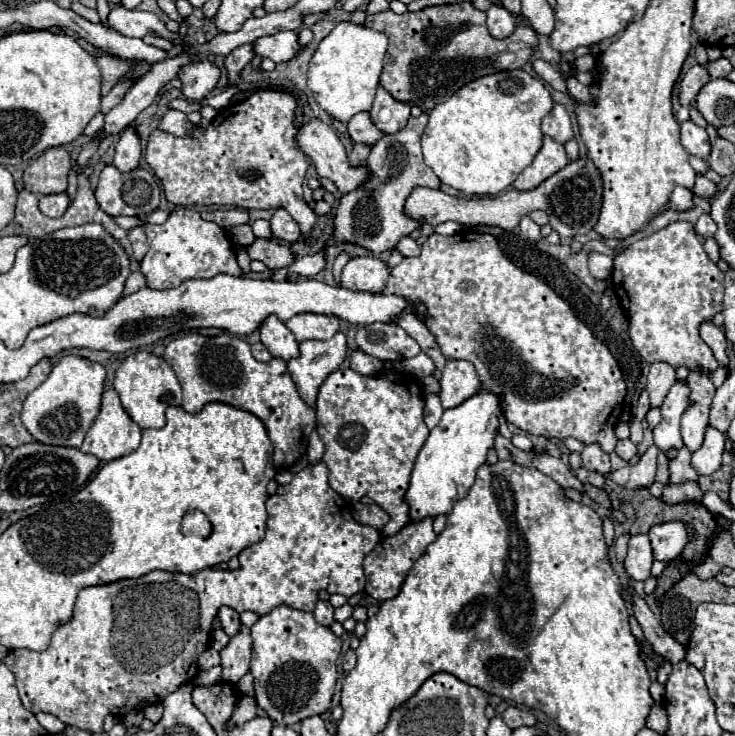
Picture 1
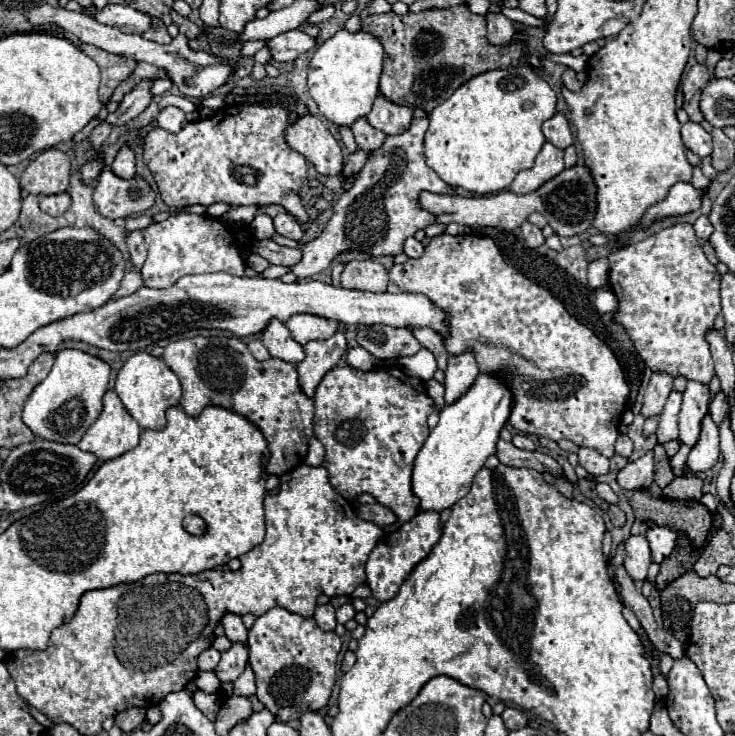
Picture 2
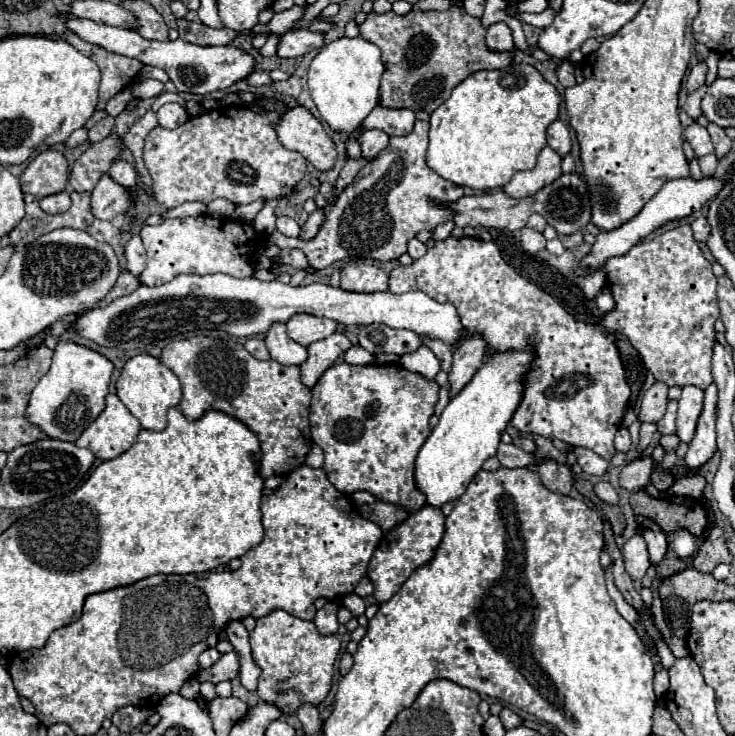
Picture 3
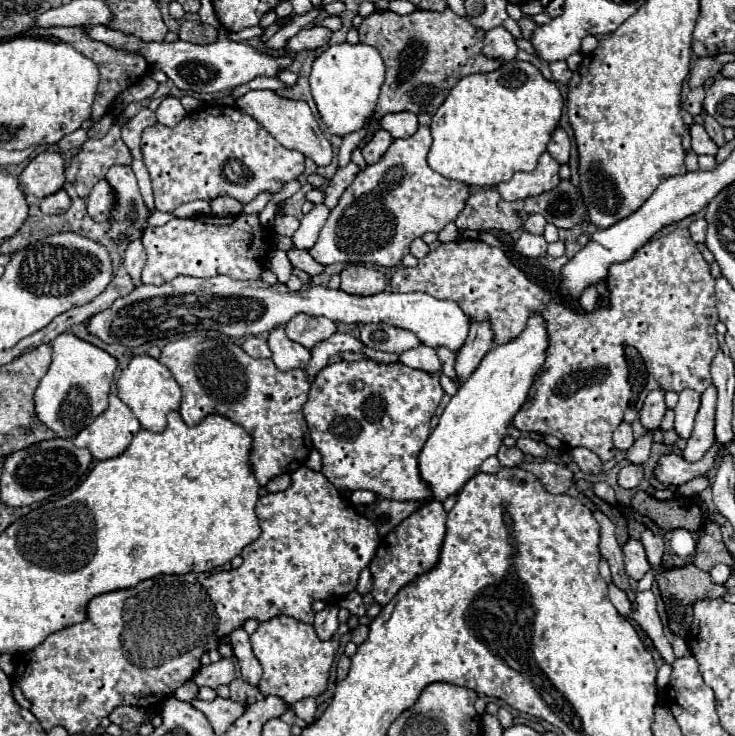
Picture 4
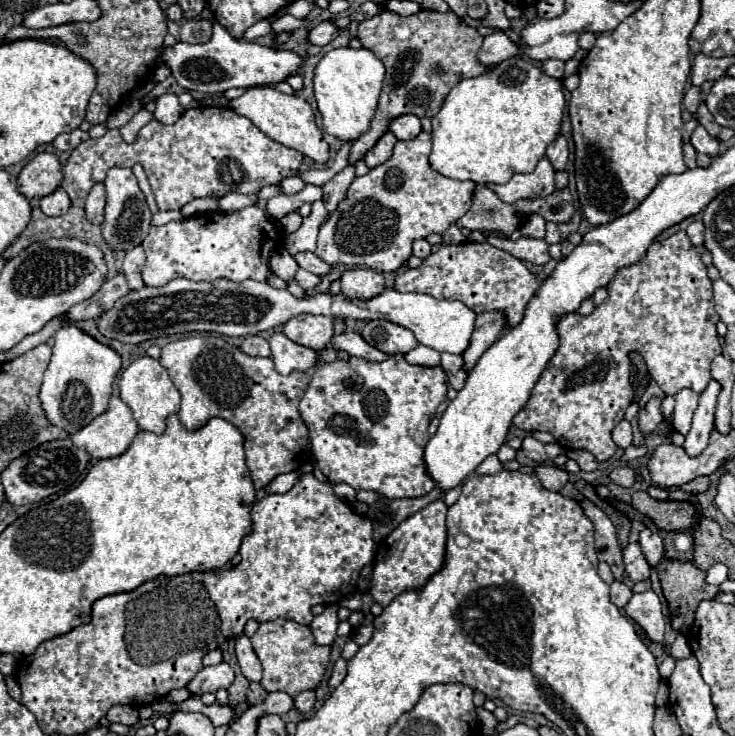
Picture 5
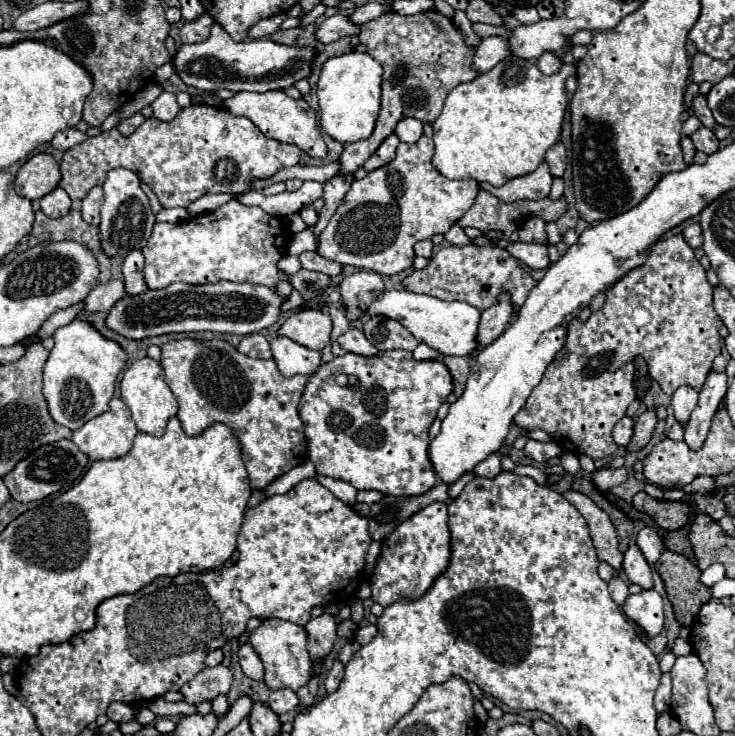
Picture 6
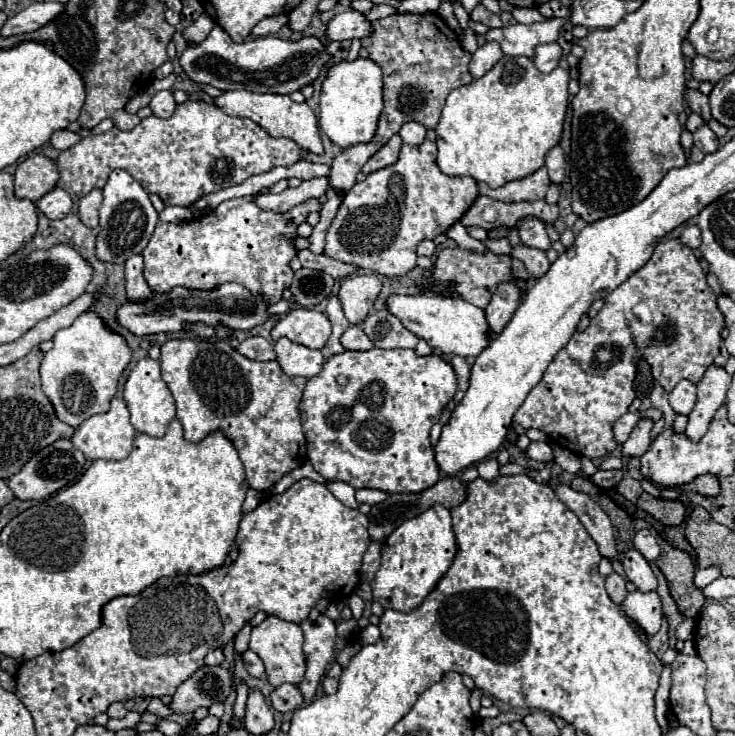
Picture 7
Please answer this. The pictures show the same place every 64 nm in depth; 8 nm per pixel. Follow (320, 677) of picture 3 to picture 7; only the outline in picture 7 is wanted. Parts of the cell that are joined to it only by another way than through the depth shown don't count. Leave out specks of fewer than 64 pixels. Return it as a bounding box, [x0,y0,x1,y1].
[250,616,306,686]

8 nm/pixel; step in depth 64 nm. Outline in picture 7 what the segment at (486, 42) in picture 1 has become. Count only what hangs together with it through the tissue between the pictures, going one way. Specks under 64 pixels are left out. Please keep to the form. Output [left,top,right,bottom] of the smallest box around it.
[330,14,472,196]

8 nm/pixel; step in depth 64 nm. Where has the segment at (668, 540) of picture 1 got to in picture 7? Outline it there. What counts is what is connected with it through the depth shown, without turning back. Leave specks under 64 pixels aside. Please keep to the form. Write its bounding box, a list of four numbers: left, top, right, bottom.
[634,530,660,562]

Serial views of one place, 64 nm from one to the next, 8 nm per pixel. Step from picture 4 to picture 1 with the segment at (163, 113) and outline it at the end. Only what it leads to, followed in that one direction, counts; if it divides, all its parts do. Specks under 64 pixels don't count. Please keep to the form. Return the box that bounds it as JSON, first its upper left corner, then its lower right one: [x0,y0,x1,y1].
[158,110,194,136]

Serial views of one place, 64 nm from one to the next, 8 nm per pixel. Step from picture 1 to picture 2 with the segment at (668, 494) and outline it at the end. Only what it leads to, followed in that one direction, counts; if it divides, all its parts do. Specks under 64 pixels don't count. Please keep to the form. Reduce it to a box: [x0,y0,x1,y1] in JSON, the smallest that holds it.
[664,476,702,500]

